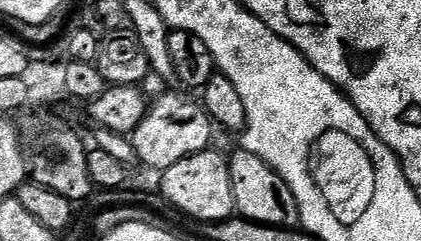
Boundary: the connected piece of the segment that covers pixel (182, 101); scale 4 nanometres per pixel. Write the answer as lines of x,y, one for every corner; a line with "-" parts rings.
164,95
156,104
149,106
144,112
144,119
131,132
130,140
136,150
136,158
145,167
162,173
170,169
170,165
178,165
191,155
209,150
214,122
199,102
187,99
184,95

